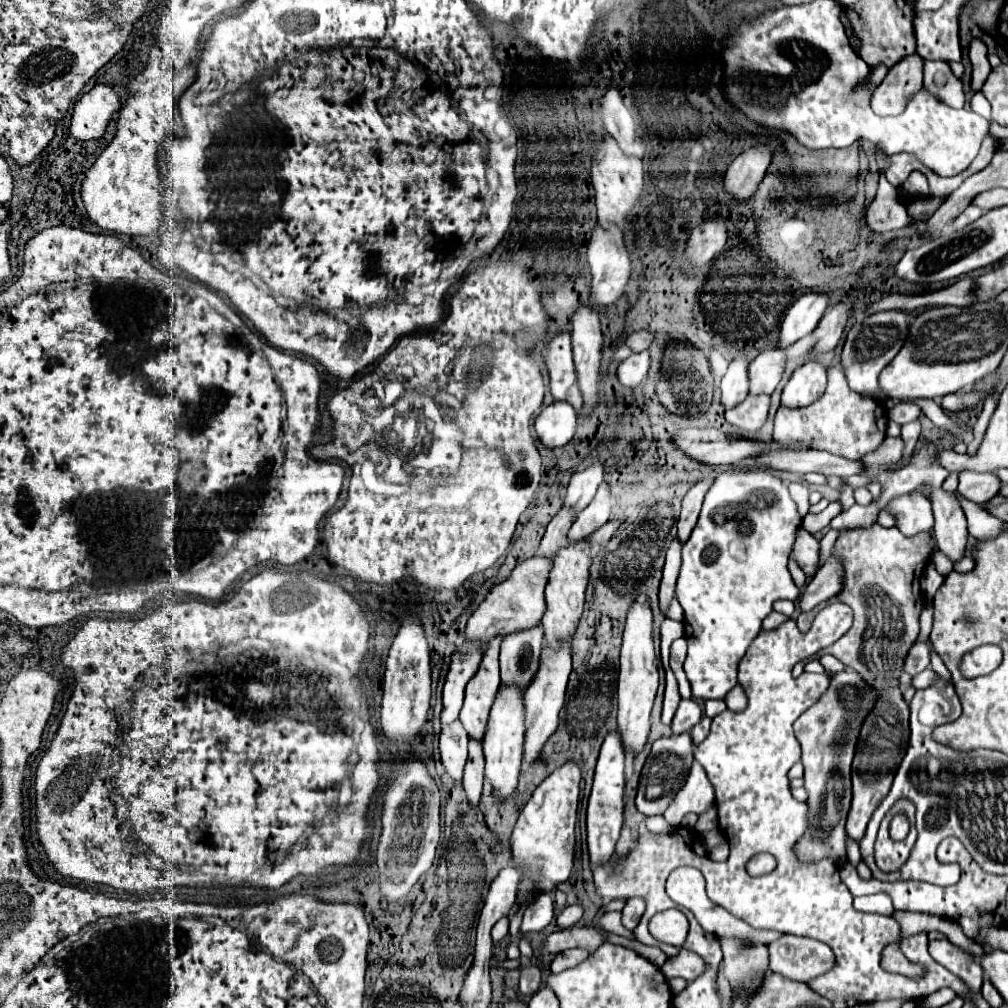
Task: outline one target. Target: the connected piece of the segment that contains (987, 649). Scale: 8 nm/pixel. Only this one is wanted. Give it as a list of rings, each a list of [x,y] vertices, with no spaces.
[[[984,645],[966,653],[960,661],[960,673],[966,679],[976,679],[980,675],[992,673],[1002,661],[1002,651],[996,645]]]

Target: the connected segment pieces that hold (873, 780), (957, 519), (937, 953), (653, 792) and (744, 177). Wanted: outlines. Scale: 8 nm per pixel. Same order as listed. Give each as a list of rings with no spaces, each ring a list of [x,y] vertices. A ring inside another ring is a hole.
[[[874,523],[866,529],[844,531],[834,545],[834,553],[842,557],[846,579],[844,589],[832,601],[846,603],[854,611],[854,623],[848,633],[824,651],[854,669],[864,683],[876,691],[874,709],[860,729],[856,765],[852,767],[854,799],[846,821],[846,833],[856,841],[864,837],[872,811],[888,793],[894,769],[908,747],[910,713],[900,691],[900,675],[904,673],[904,659],[920,631],[918,617],[924,607],[924,597],[918,587],[918,579],[924,573],[926,559],[930,559],[928,539],[928,533],[904,537],[896,527],[886,529]]]
[[[936,487],[930,489],[930,501],[934,507],[934,539],[938,545],[938,551],[942,551],[946,557],[950,557],[952,563],[960,561],[960,557],[966,555],[966,543],[968,543],[968,529],[966,529],[966,515],[960,507],[960,501]]]
[[[946,939],[930,940],[928,946],[929,953],[938,962],[942,963],[948,971],[958,975],[964,985],[970,989],[970,993],[978,993],[982,987],[982,969],[976,959],[948,943]]]
[[[690,733],[682,735],[672,735],[666,739],[658,739],[652,743],[652,751],[644,763],[640,785],[638,785],[638,795],[636,795],[636,807],[644,815],[660,815],[672,801],[672,797],[680,791],[684,785],[690,765],[692,765],[692,739]]]
[[[756,145],[740,153],[734,163],[728,167],[724,185],[726,189],[740,201],[748,201],[762,177],[766,175],[766,169],[772,163],[772,149],[768,145]]]

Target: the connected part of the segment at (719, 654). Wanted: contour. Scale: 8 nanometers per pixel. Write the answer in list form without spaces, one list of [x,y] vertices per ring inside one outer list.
[[[760,467],[726,469],[716,477],[714,485],[706,493],[698,523],[690,539],[684,543],[682,569],[676,583],[676,597],[684,609],[684,637],[688,641],[684,671],[692,685],[692,697],[704,701],[724,699],[724,695],[736,685],[738,663],[752,639],[760,633],[764,617],[772,613],[774,601],[796,601],[800,597],[800,589],[786,567],[800,527],[802,515],[796,511],[788,487],[770,471]]]

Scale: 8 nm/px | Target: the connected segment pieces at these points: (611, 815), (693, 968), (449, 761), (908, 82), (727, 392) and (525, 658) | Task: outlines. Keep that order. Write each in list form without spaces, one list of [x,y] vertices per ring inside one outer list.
[[[614,729],[606,735],[600,757],[596,763],[596,773],[594,773],[594,785],[592,793],[588,799],[588,851],[590,851],[590,865],[592,869],[600,863],[606,863],[610,855],[614,853],[620,827],[622,827],[622,813],[624,813],[624,761],[626,761],[626,749],[620,739],[620,731]]]
[[[682,949],[676,957],[670,957],[660,969],[662,973],[672,979],[672,977],[690,977],[696,979],[702,971],[704,971],[704,961],[700,957],[692,957],[694,953],[692,951],[686,951]]]
[[[460,721],[442,727],[440,733],[440,755],[442,755],[442,765],[446,773],[460,783],[462,781],[462,771],[468,761],[468,735]]]
[[[914,53],[888,71],[872,97],[872,109],[876,115],[900,115],[904,111],[910,97],[922,87],[922,65],[924,59]]]
[[[744,355],[736,357],[726,375],[722,377],[722,403],[726,409],[738,405],[740,401],[744,401],[744,397],[748,395],[748,359]]]
[[[532,627],[508,635],[500,645],[500,671],[502,671],[502,687],[516,685],[522,691],[532,683],[538,665],[540,653],[544,649],[544,629]]]

